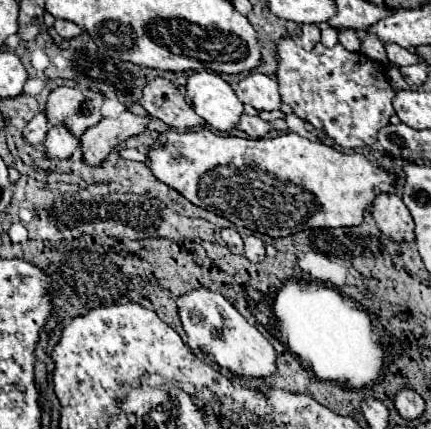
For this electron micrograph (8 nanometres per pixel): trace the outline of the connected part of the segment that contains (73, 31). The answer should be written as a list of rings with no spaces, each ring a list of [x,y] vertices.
[[[56,20],[54,28],[62,38],[76,38],[82,32],[74,22],[68,22],[68,20]]]

